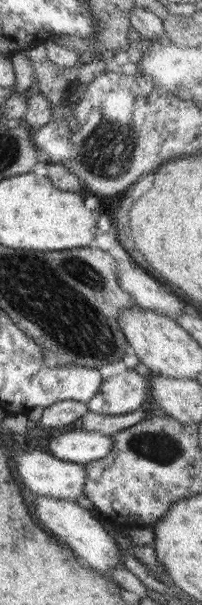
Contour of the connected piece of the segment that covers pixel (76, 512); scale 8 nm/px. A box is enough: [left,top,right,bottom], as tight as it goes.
[34,495,124,575]

